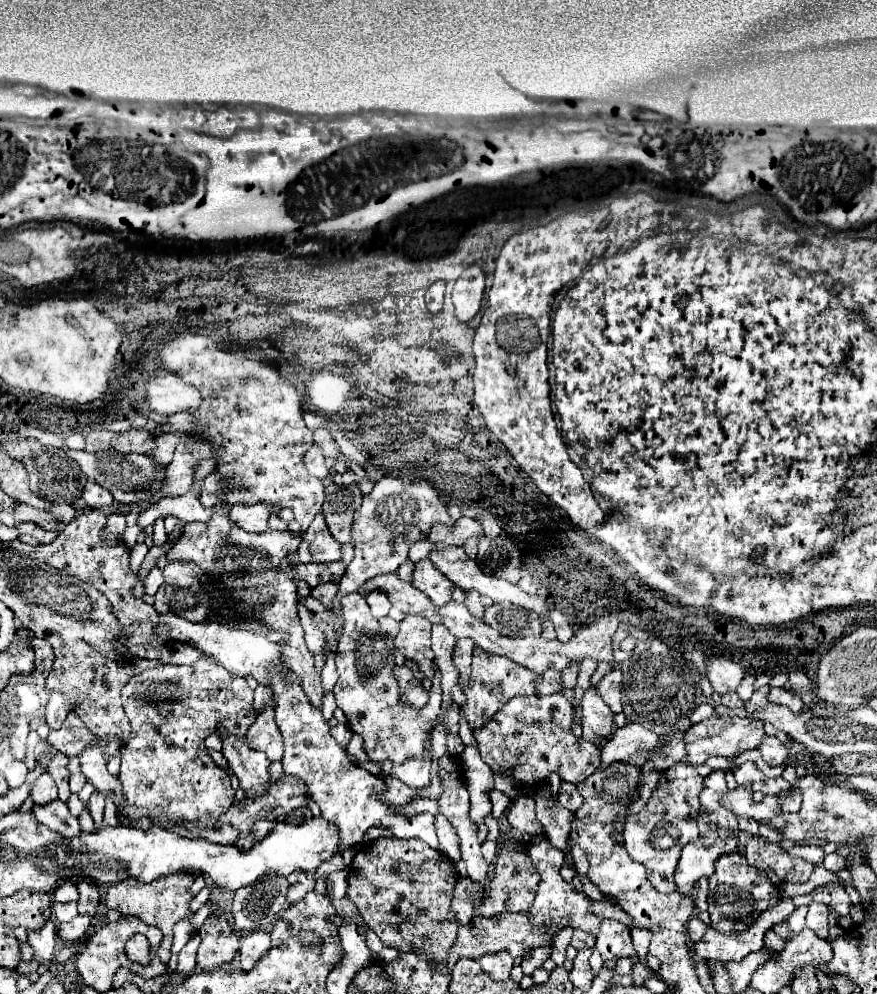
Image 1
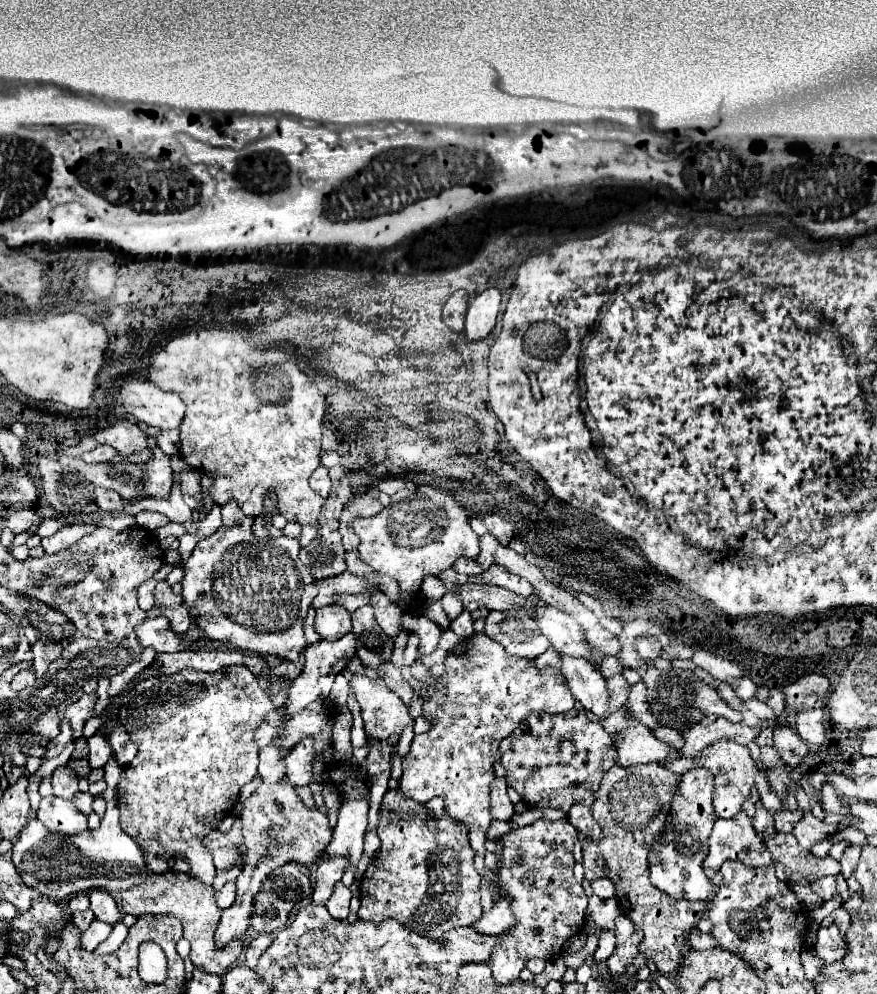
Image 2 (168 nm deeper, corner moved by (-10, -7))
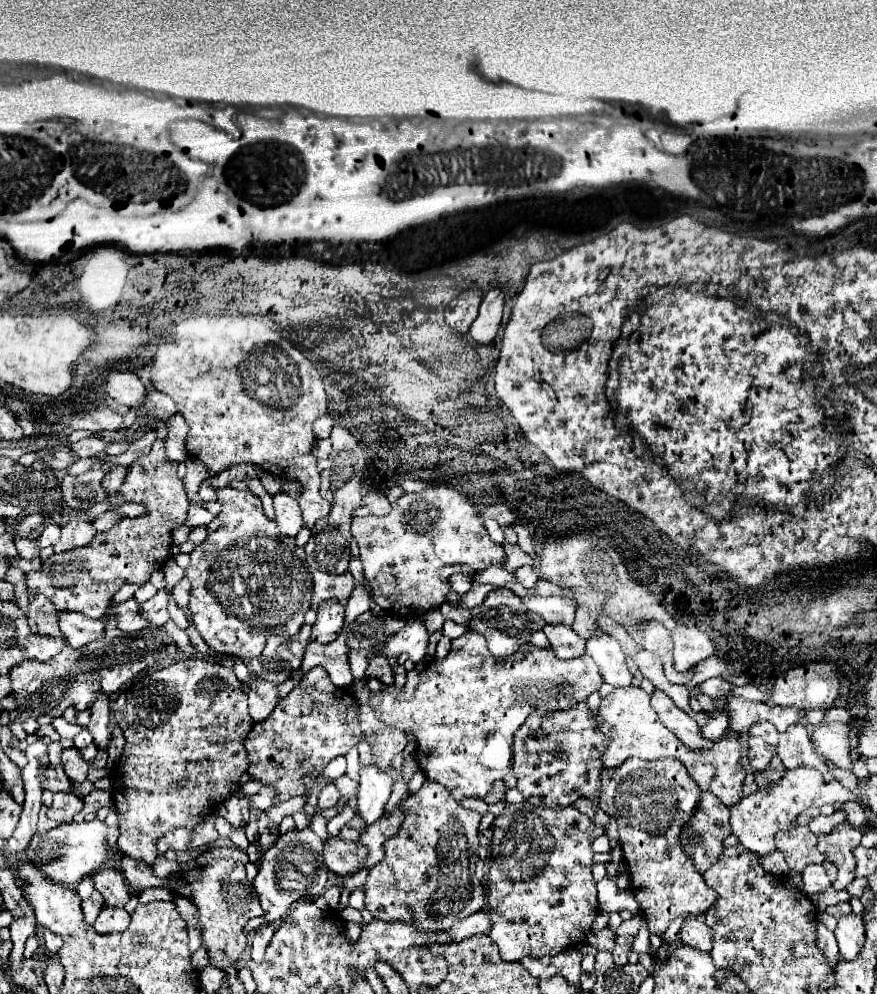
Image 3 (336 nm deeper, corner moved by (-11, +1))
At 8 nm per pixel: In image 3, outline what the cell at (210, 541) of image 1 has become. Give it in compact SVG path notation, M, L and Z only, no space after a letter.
M219 488L215 500L221 504L221 512L217 516L221 526L191 552L191 564L185 572L191 582L189 610L197 632L213 652L257 658L265 648L267 636L293 636L301 630L303 616L309 610L309 600L313 596L311 570L305 564L303 548L299 548L293 538L281 536L277 524L263 514L261 500L249 490L241 492L235 488Z

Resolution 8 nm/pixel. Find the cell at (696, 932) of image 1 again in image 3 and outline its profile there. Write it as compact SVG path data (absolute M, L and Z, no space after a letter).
M693 916L693 918L685 920L679 936L681 936L683 944L687 944L687 946L693 946L703 952L711 950L711 930L705 926L703 916Z

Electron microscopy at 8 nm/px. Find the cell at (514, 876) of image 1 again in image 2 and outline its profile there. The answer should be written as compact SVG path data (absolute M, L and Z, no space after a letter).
M502 896L494 908L480 916L480 920L474 924L474 928L482 934L502 934L514 924L514 912L512 912L512 900L508 896Z

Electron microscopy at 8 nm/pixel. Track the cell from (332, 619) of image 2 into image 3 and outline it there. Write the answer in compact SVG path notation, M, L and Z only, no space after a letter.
M327 600L317 610L317 620L313 624L311 640L319 644L333 642L343 628L345 622L345 608L337 600Z

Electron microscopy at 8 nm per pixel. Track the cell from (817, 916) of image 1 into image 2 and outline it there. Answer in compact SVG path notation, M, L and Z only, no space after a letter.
M844 908L834 910L829 916L823 919L820 926L826 927L831 924L836 924L838 930L842 930L842 934L846 934L846 930L850 928L850 914L848 914L848 910L844 910Z

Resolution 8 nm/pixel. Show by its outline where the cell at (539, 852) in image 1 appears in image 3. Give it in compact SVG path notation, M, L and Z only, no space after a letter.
M529 802L507 804L505 810L495 816L489 856L489 920L491 920L491 940L499 946L501 958L505 962L517 962L525 956L557 956L559 952L581 944L591 930L593 920L599 914L597 888L591 874L593 850L591 844L599 834L605 834L601 826L595 826L591 818L565 806L563 810L551 810L541 806L531 806Z

